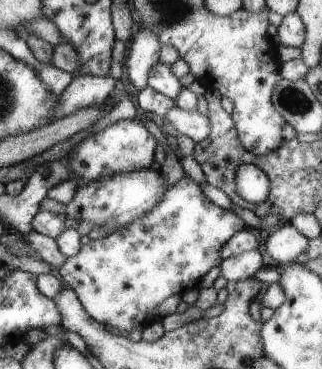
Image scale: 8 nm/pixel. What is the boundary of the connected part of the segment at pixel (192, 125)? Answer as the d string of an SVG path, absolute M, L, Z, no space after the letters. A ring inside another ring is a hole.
M174 106L165 113L163 121L164 119L173 126L177 135L185 135L191 138L195 144L210 136L210 120L201 111L185 111Z

